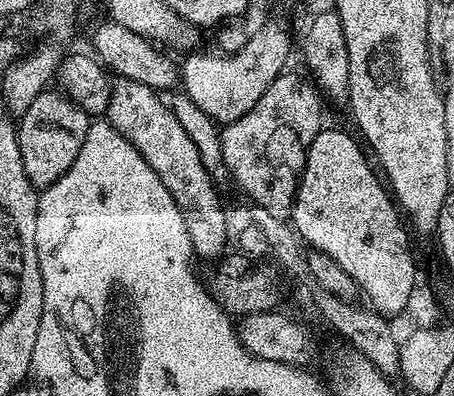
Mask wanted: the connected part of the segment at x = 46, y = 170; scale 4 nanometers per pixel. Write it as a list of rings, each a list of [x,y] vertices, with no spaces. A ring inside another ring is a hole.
[[[46,90],[34,97],[34,101],[30,101],[30,109],[19,116],[16,140],[22,153],[26,177],[33,187],[48,187],[58,181],[58,177],[62,177],[62,173],[66,173],[70,165],[74,165],[74,157],[78,157],[82,141],[86,141],[89,126],[90,116],[59,90]]]

